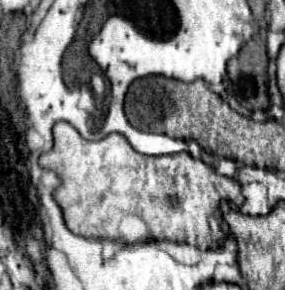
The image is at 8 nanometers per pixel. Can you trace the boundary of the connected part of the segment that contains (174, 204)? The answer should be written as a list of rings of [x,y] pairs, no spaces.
[[[56,122],[52,128],[54,146],[50,152],[40,156],[40,166],[54,170],[60,178],[60,186],[54,190],[54,200],[58,202],[66,226],[80,236],[98,240],[120,240],[120,222],[136,214],[140,216],[150,236],[154,238],[156,210],[160,220],[164,220],[164,230],[178,232],[178,242],[188,242],[194,246],[212,248],[224,238],[220,230],[222,214],[220,200],[230,200],[236,204],[244,202],[240,182],[234,178],[224,178],[214,172],[202,160],[194,160],[188,152],[178,152],[170,156],[160,156],[160,180],[156,190],[150,186],[146,176],[148,156],[132,152],[132,146],[122,134],[108,134],[102,140],[84,140],[78,130],[68,122]]]

